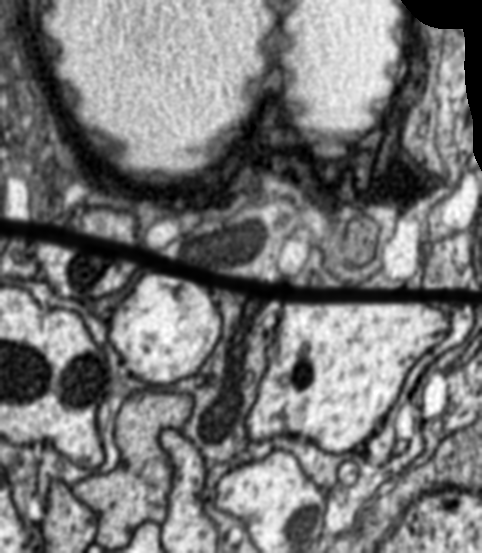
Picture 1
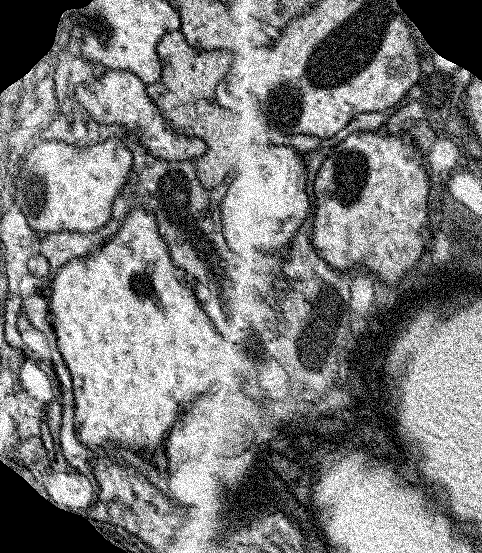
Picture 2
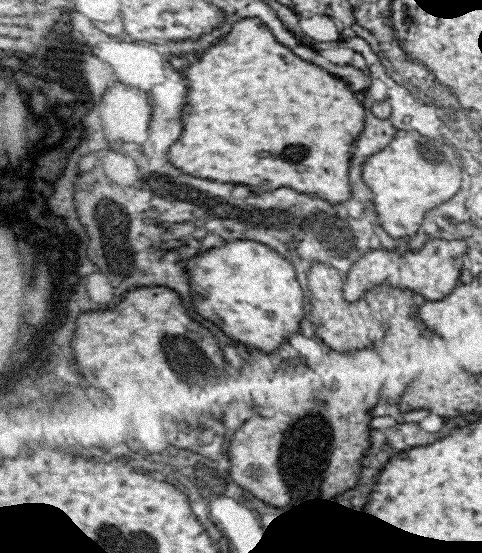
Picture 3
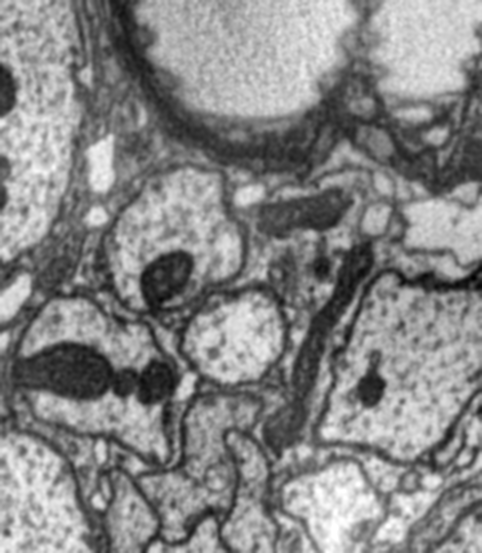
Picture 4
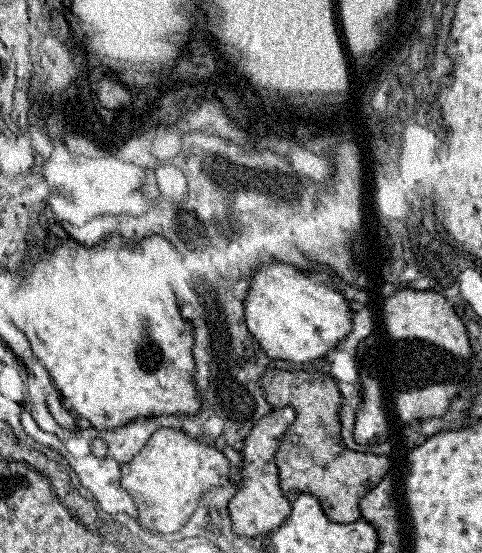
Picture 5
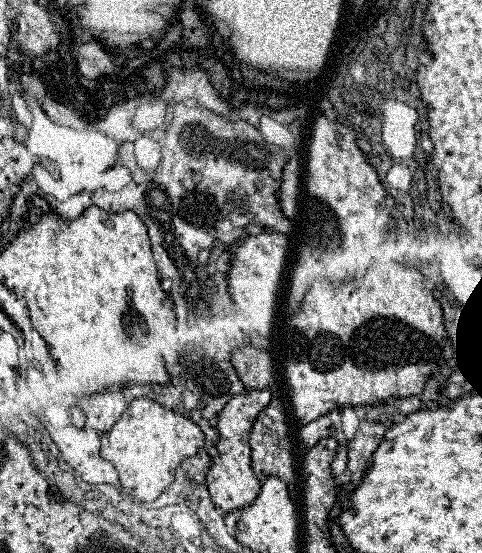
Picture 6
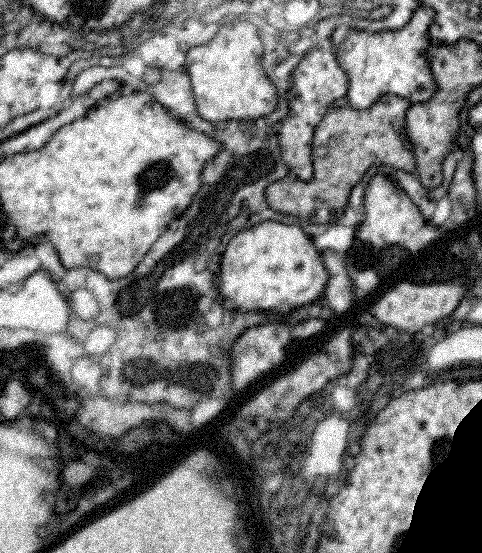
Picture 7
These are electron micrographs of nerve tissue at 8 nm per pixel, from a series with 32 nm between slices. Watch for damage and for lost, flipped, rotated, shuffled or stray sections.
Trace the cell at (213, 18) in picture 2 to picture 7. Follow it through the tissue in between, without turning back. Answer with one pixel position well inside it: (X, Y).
(433, 126)

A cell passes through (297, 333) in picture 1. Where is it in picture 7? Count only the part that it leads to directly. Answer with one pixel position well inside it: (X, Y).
(102, 189)

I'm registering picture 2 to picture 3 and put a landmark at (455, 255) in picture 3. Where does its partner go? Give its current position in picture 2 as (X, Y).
(92, 95)

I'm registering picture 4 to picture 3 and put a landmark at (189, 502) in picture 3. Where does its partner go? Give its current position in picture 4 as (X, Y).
(31, 250)

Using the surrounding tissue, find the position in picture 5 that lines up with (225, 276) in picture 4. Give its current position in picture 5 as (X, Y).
(313, 252)

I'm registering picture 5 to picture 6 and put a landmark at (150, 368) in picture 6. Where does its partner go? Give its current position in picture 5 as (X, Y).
(179, 398)

